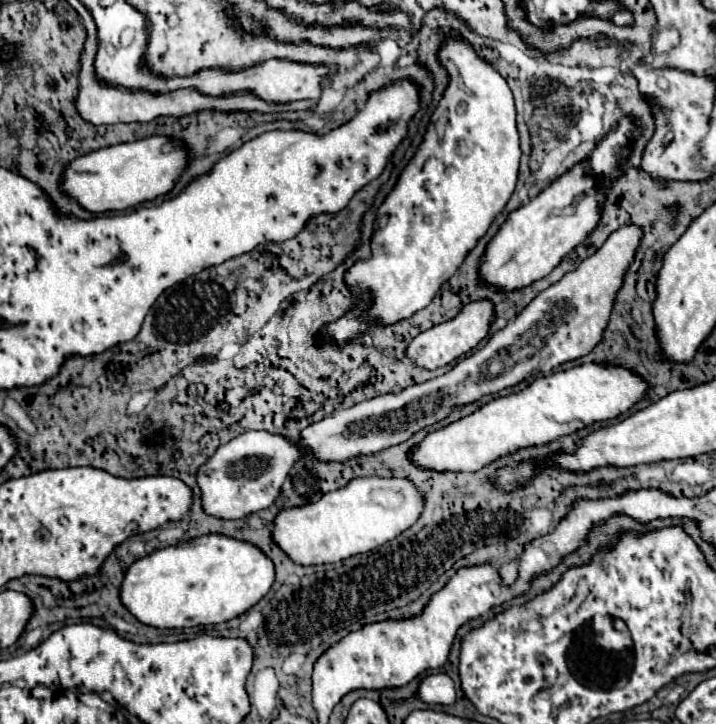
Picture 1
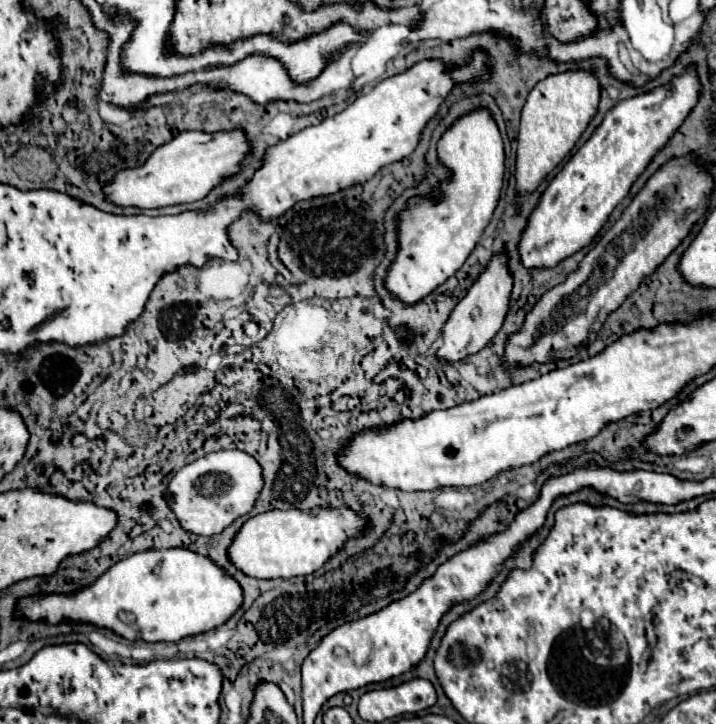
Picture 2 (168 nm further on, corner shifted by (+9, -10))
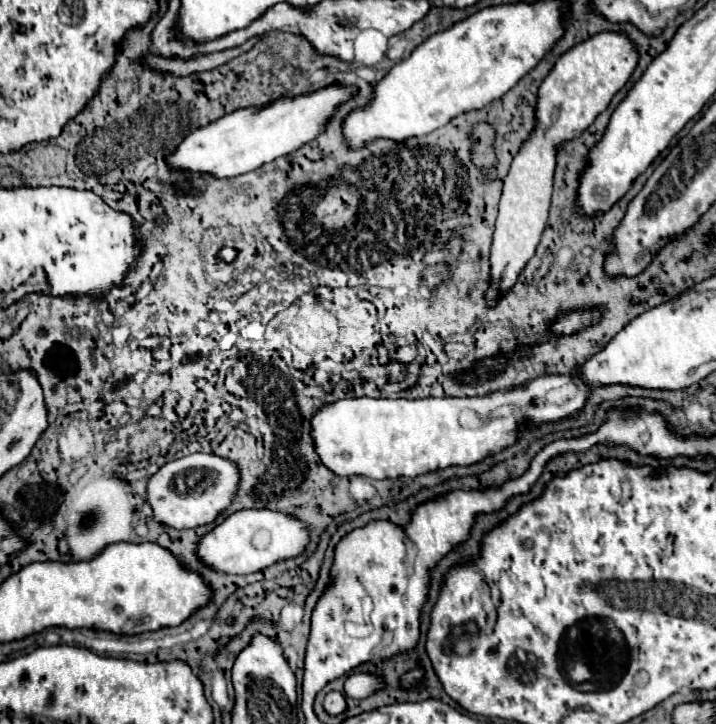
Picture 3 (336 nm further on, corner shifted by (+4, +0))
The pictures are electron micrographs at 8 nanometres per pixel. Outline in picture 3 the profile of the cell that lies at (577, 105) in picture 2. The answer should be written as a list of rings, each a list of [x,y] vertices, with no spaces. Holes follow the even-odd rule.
[[[599,32],[567,50],[543,80],[537,102],[537,128],[513,158],[509,174],[503,182],[499,216],[491,246],[493,284],[487,290],[487,300],[491,304],[499,294],[505,294],[513,282],[517,282],[521,270],[535,254],[535,248],[541,240],[551,208],[557,146],[563,140],[579,136],[587,126],[593,124],[597,114],[603,112],[613,96],[627,84],[633,70],[637,68],[637,62],[637,46],[629,40],[627,34]]]

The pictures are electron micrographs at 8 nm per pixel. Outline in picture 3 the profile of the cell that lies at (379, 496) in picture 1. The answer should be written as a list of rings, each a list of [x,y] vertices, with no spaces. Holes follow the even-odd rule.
[[[239,510],[199,538],[197,558],[211,570],[227,574],[253,574],[279,560],[299,556],[309,544],[309,530],[297,518],[273,510]]]

